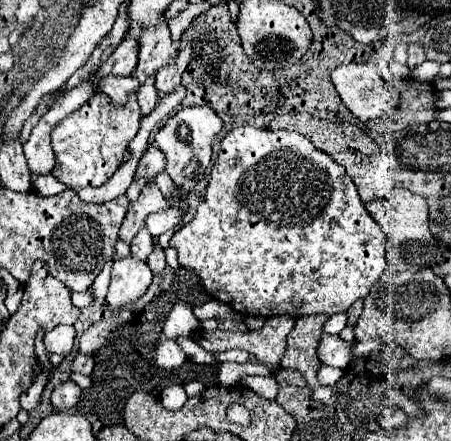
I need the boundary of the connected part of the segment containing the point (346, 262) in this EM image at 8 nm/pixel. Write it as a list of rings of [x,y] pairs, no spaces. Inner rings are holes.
[[[247,125],[247,127],[231,129],[223,137],[217,161],[211,169],[211,179],[209,179],[205,197],[197,207],[195,217],[179,231],[175,231],[175,235],[171,237],[171,247],[179,255],[177,259],[179,265],[193,271],[199,277],[203,289],[211,297],[215,297],[221,303],[227,303],[231,309],[235,309],[241,315],[255,315],[255,317],[275,317],[275,315],[303,317],[303,315],[315,315],[315,313],[325,313],[325,315],[345,313],[357,299],[367,297],[371,285],[377,283],[385,271],[385,233],[365,209],[351,177],[347,177],[345,169],[339,163],[335,163],[329,155],[315,149],[315,145],[309,139],[305,139],[297,131],[287,131],[287,129],[269,131],[269,129],[257,129]]]

